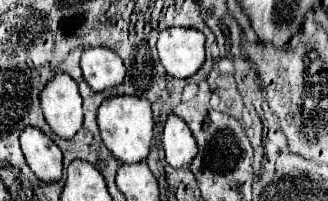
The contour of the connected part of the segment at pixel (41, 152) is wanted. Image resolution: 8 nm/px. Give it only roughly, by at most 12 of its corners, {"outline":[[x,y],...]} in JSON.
{"outline":[[38,127],[20,147],[38,179],[62,177],[62,151]]}

